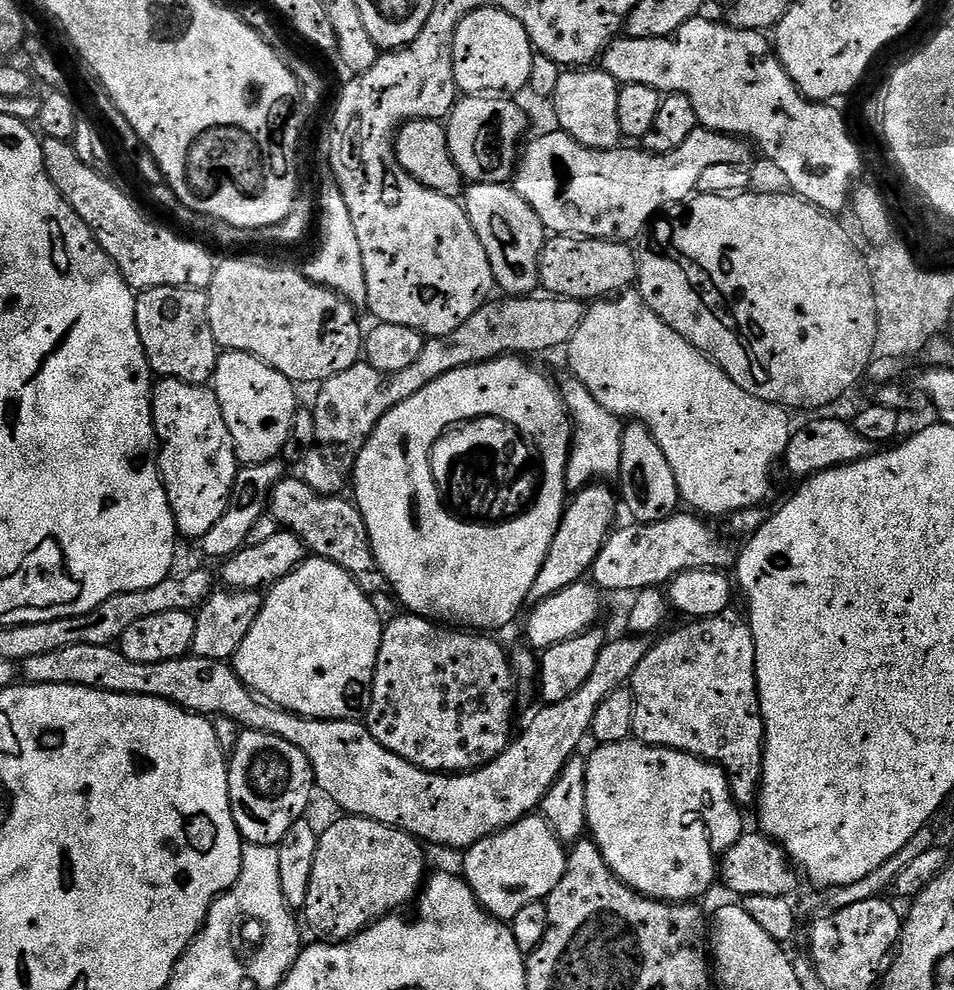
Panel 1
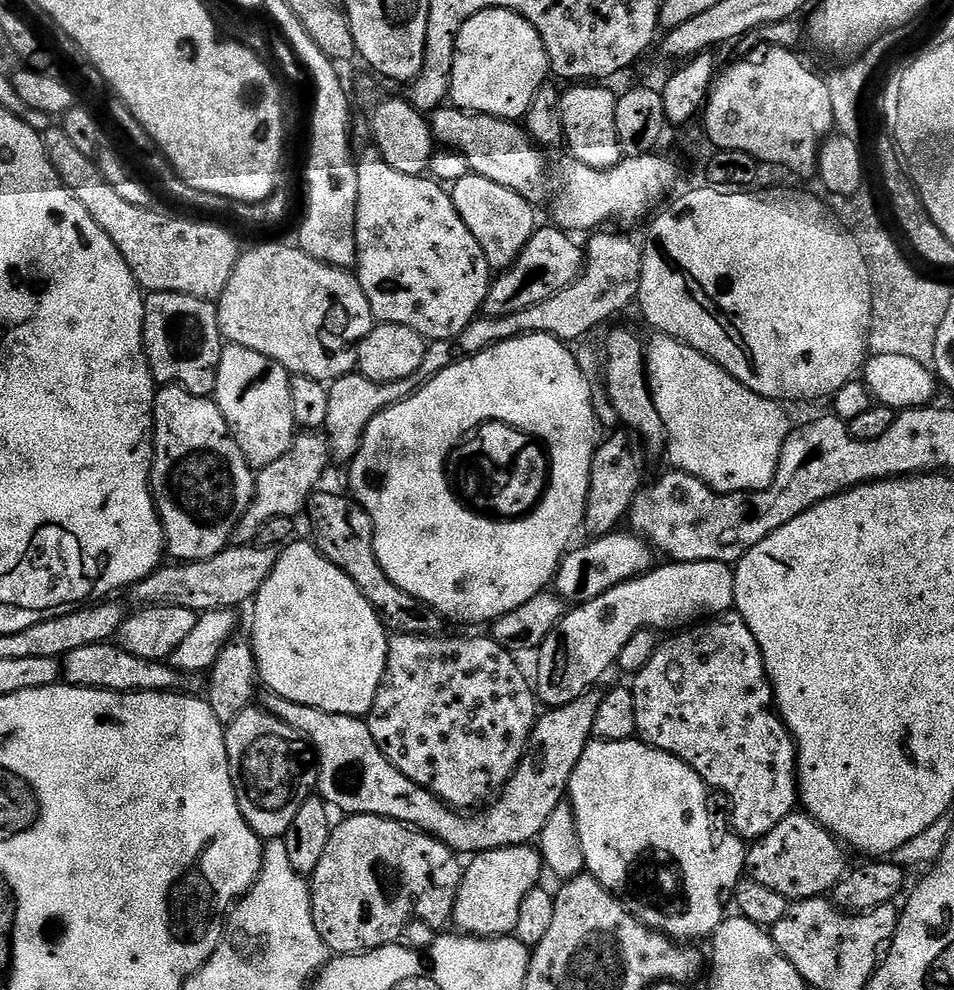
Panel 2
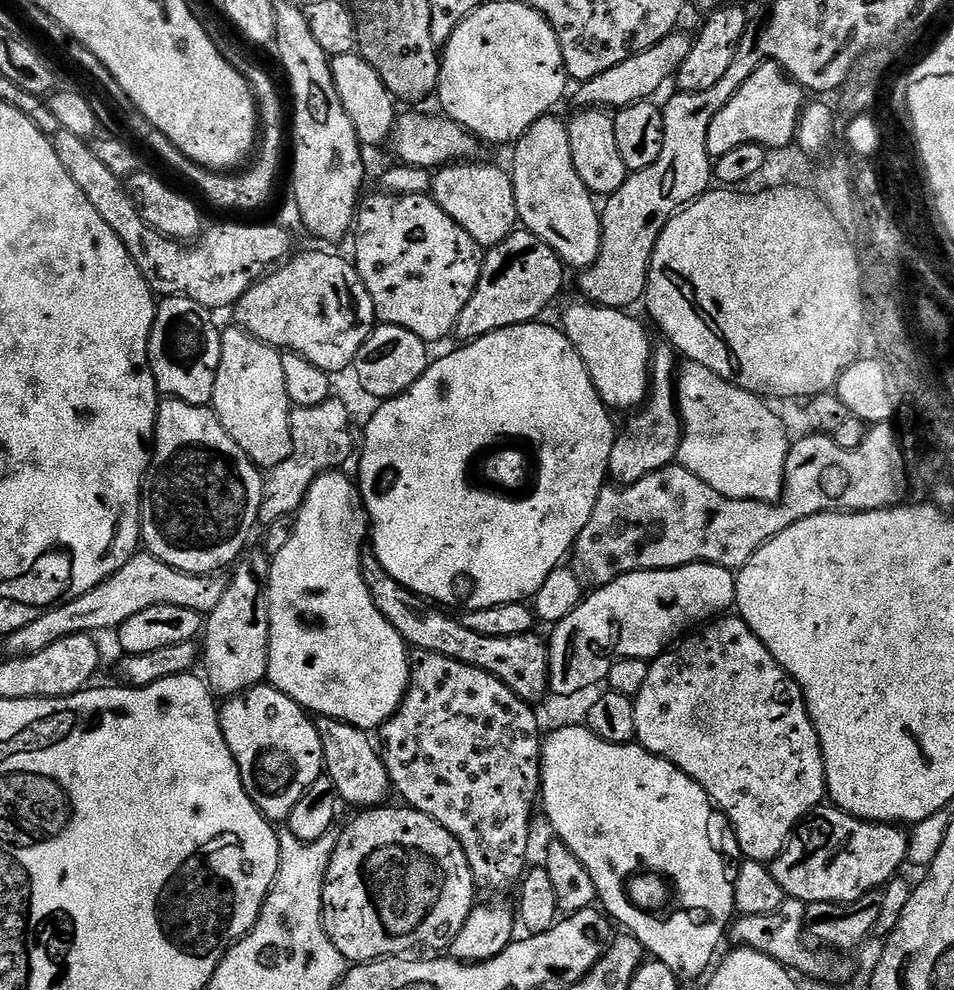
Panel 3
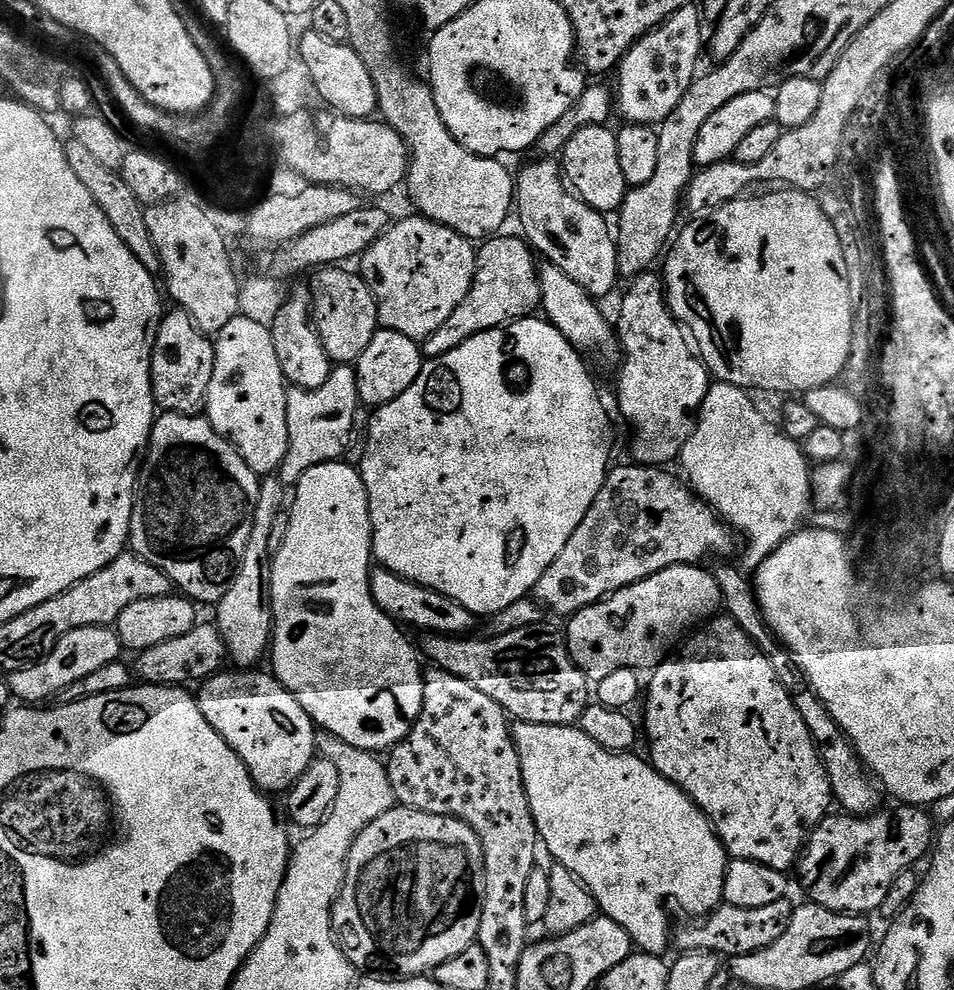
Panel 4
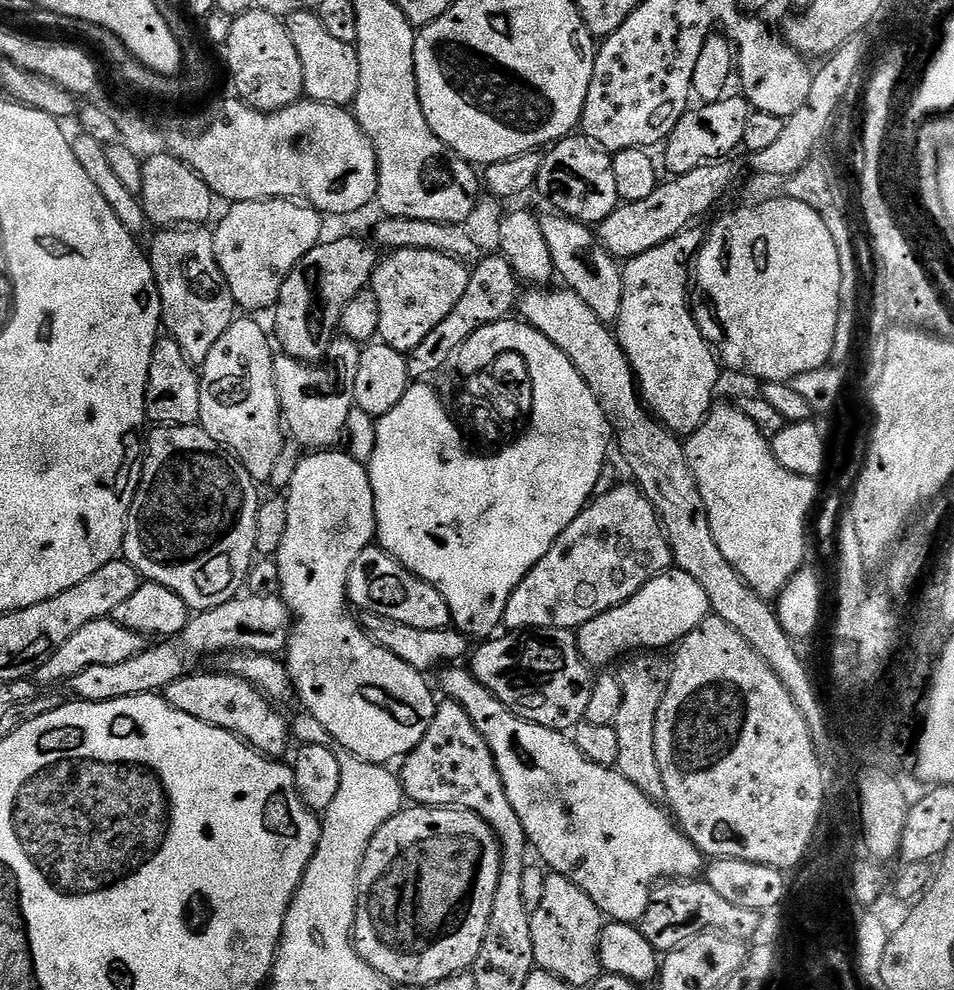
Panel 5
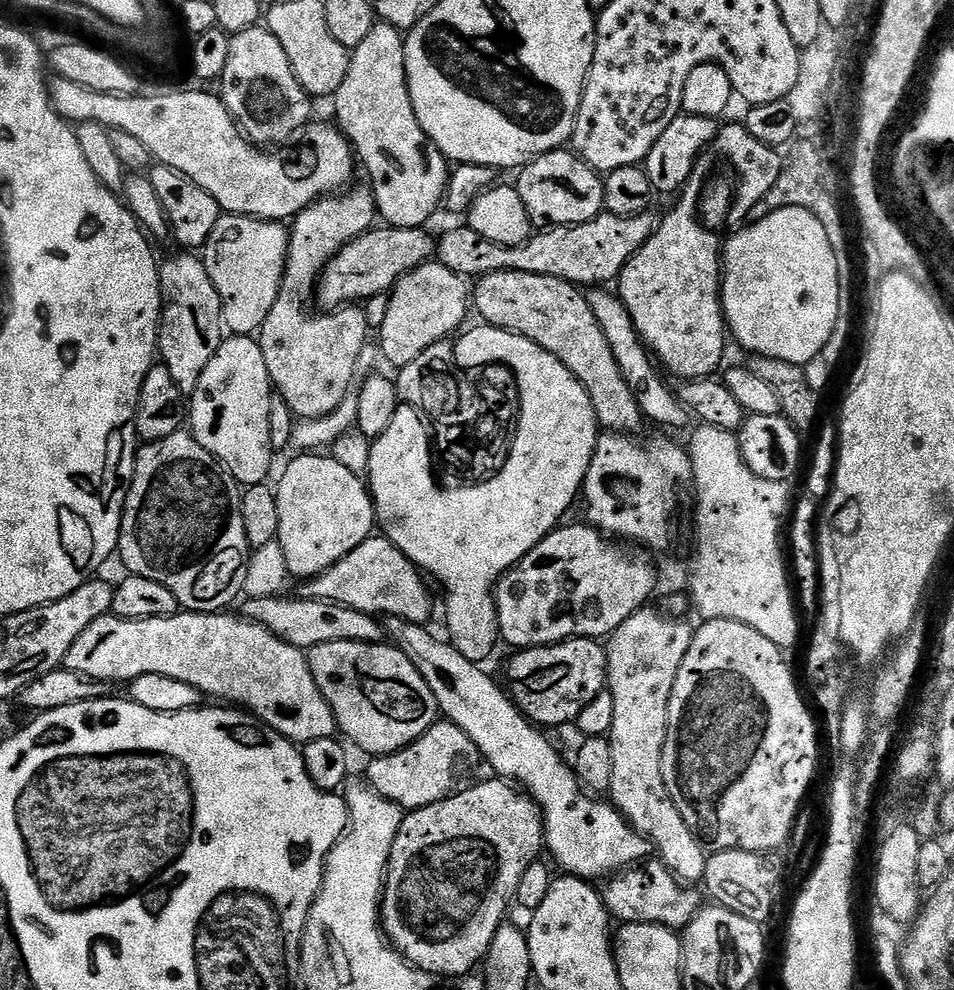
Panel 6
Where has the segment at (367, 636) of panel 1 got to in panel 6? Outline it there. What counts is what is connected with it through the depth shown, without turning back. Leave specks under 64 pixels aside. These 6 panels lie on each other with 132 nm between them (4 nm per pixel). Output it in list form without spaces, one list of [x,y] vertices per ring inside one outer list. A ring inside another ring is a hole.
[[[300,454],[288,464],[280,476],[280,485],[274,491],[278,502],[278,542],[286,554],[286,566],[293,577],[311,578],[319,576],[334,566],[346,554],[350,554],[363,540],[373,535],[376,524],[376,509],[372,493],[361,477],[350,474],[328,454]],[[326,642],[307,653],[308,665],[336,716],[336,727],[345,732],[369,757],[389,756],[410,746],[438,720],[436,699],[418,674],[414,662],[388,642]]]

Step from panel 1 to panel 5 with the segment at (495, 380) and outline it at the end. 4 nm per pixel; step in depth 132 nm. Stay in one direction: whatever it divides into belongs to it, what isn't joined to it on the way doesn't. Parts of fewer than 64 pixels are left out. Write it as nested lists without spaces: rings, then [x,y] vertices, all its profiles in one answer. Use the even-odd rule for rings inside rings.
[[[509,318],[482,326],[474,334],[470,334],[467,342],[459,348],[458,360],[460,356],[461,366],[469,368],[472,371],[469,373],[480,374],[483,373],[480,372],[483,368],[490,367],[499,356],[504,356],[507,352],[513,352],[514,355],[524,359],[524,364],[528,367],[526,376],[530,381],[530,391],[534,394],[534,426],[531,434],[520,445],[504,451],[499,458],[478,458],[466,454],[466,449],[462,447],[462,438],[459,436],[458,430],[454,430],[453,415],[448,411],[447,403],[442,399],[441,393],[437,392],[431,383],[416,382],[408,387],[402,402],[398,402],[398,406],[394,406],[394,410],[390,410],[390,414],[379,417],[375,421],[374,450],[366,460],[370,486],[374,494],[375,539],[378,541],[379,547],[383,548],[389,556],[394,557],[406,570],[410,570],[418,578],[422,578],[430,586],[434,586],[434,590],[438,590],[438,594],[442,594],[442,598],[446,598],[446,606],[450,606],[454,627],[462,635],[476,642],[483,642],[497,635],[498,629],[504,622],[506,602],[510,602],[510,594],[514,594],[514,590],[526,578],[526,574],[530,574],[530,570],[534,570],[534,566],[538,566],[538,562],[542,562],[542,558],[546,558],[550,546],[554,546],[554,542],[562,534],[562,530],[566,530],[566,526],[570,526],[570,522],[574,522],[574,518],[578,518],[580,511],[588,507],[594,493],[601,487],[601,485],[599,486],[600,475],[603,474],[604,463],[608,460],[608,444],[610,448],[610,437],[612,436],[612,425],[609,424],[602,406],[598,406],[598,398],[594,398],[590,386],[586,386],[582,374],[578,374],[578,370],[574,370],[574,362],[570,362],[570,358],[566,358],[566,354],[562,354],[562,350],[558,350],[558,346],[554,346],[554,342],[550,342],[550,338],[546,338],[546,334],[525,324],[523,319]]]

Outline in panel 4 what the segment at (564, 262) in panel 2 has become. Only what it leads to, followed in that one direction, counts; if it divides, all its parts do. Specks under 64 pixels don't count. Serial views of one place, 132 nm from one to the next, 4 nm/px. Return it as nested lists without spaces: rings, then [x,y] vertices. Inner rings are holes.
[[[497,234],[481,243],[476,253],[476,273],[464,301],[438,326],[436,333],[423,341],[422,351],[433,360],[474,338],[479,332],[504,328],[533,315],[540,308],[538,260],[527,240]]]

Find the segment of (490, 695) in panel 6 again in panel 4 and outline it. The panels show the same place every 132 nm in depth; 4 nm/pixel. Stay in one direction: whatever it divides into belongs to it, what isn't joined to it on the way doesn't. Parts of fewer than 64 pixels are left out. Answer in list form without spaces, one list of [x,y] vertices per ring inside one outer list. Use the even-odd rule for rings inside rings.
[[[523,722],[517,723],[512,729],[512,736],[516,740],[516,749],[518,750],[518,758],[520,759],[520,765],[522,766],[522,778],[524,779],[524,785],[526,786],[526,794],[528,795],[528,801],[530,802],[530,810],[532,811],[532,817],[536,823],[536,834],[541,845],[544,844],[548,847],[548,852],[553,857],[551,858],[555,863],[566,866],[566,870],[570,870],[576,877],[581,880],[585,886],[590,890],[590,894],[596,900],[597,909],[603,915],[609,916],[614,922],[618,922],[618,926],[622,926],[622,930],[626,930],[626,934],[630,934],[633,945],[641,952],[651,952],[653,954],[664,954],[667,948],[670,948],[670,941],[674,936],[674,923],[672,924],[672,912],[685,912],[685,917],[688,918],[703,918],[712,912],[716,908],[719,908],[724,899],[724,879],[726,878],[726,870],[728,869],[729,855],[724,848],[724,844],[716,837],[716,831],[712,829],[712,823],[706,818],[706,814],[699,808],[696,803],[685,794],[681,788],[674,782],[662,775],[656,768],[652,767],[651,763],[643,755],[636,756],[632,752],[611,752],[606,750],[602,746],[598,746],[598,742],[594,742],[594,738],[590,738],[590,734],[586,734],[578,726],[571,724],[525,724]]]

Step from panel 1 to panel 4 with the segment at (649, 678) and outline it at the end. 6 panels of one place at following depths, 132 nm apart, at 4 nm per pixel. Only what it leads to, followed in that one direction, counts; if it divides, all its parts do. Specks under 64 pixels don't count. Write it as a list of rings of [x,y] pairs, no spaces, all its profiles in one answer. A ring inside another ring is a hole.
[[[720,614],[709,619],[695,634],[689,635],[679,645],[678,651],[657,666],[651,676],[652,681],[649,684],[647,681],[646,699],[643,701],[645,704],[642,728],[643,731],[644,728],[648,731],[647,755],[652,767],[659,770],[667,780],[678,785],[703,810],[708,821],[712,823],[712,829],[716,831],[716,837],[724,844],[731,859],[762,862],[762,866],[770,866],[782,873],[787,873],[788,868],[795,869],[812,831],[829,815],[831,808],[828,807],[833,807],[834,797],[830,778],[826,774],[824,763],[820,760],[816,743],[812,740],[810,730],[806,730],[806,722],[802,722],[802,714],[798,714],[798,710],[792,704],[793,693],[784,689],[784,684],[780,681],[783,680],[781,673],[774,670],[767,654],[749,638],[742,626],[738,626],[738,622],[734,622],[726,614]]]

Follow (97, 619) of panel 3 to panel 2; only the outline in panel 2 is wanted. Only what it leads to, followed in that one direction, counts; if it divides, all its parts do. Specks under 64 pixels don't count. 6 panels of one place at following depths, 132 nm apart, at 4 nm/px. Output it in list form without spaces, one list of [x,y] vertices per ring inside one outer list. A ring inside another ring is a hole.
[[[256,544],[229,546],[214,554],[214,558],[176,562],[171,565],[173,568],[161,566],[132,585],[130,595],[140,606],[182,606],[197,614],[219,608],[236,610],[239,604],[247,605],[259,592],[266,578],[270,578],[277,555],[276,548],[261,548]]]

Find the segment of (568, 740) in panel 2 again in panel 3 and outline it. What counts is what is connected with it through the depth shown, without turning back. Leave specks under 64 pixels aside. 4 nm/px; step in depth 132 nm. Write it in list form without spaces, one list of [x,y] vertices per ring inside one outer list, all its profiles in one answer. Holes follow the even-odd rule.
[[[316,720],[316,729],[322,738],[324,767],[326,775],[332,779],[341,801],[346,805],[357,804],[357,809],[367,810],[383,805],[384,800],[393,791],[392,780],[384,765],[384,757],[367,731],[355,728],[341,720]]]

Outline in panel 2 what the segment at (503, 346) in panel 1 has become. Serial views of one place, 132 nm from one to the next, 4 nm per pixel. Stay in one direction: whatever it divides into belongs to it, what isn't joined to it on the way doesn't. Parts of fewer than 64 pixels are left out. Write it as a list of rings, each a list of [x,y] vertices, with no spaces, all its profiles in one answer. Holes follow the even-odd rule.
[[[600,230],[589,235],[582,275],[558,294],[546,298],[546,302],[538,302],[514,314],[473,320],[470,326],[466,326],[462,337],[463,355],[465,357],[477,356],[479,352],[485,352],[496,344],[519,336],[529,336],[531,332],[553,336],[565,342],[573,342],[572,340],[582,339],[587,332],[594,331],[599,324],[614,319],[619,312],[626,311],[631,304],[633,307],[640,295],[644,250],[639,239],[623,236],[620,232],[623,231]],[[451,340],[431,341],[422,358],[422,366],[418,366],[418,370],[410,378],[398,382],[379,384],[378,382],[370,382],[370,378],[359,374],[349,374],[340,380],[331,381],[328,389],[330,411],[326,413],[326,422],[323,426],[323,431],[330,437],[331,459],[351,462],[356,456],[356,451],[360,449],[360,443],[364,441],[364,432],[370,426],[372,419],[383,408],[389,408],[392,404],[397,404],[399,400],[406,399],[423,384],[430,382],[438,374],[442,374],[442,370],[450,367],[454,362],[452,347],[454,344]]]

